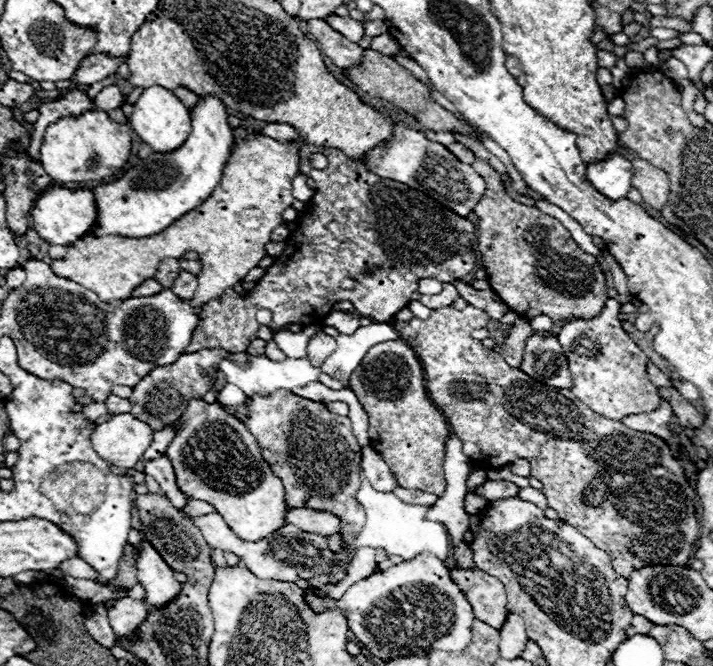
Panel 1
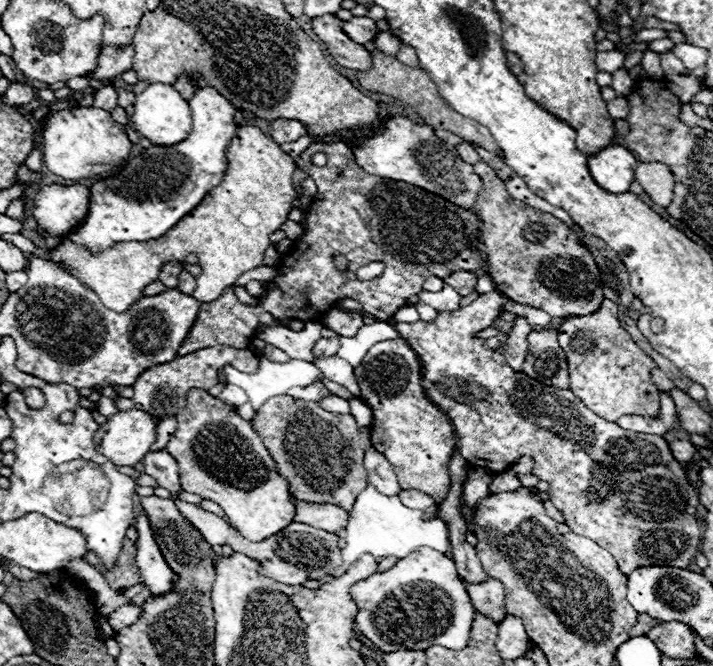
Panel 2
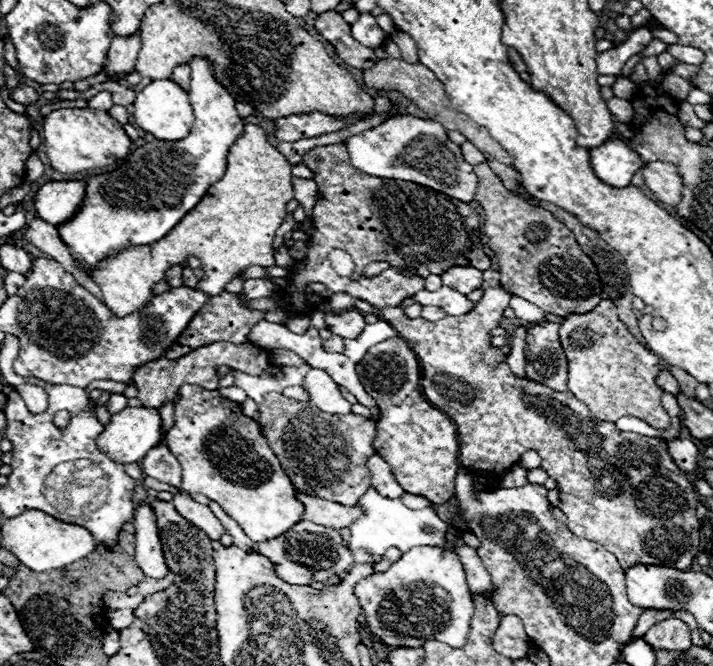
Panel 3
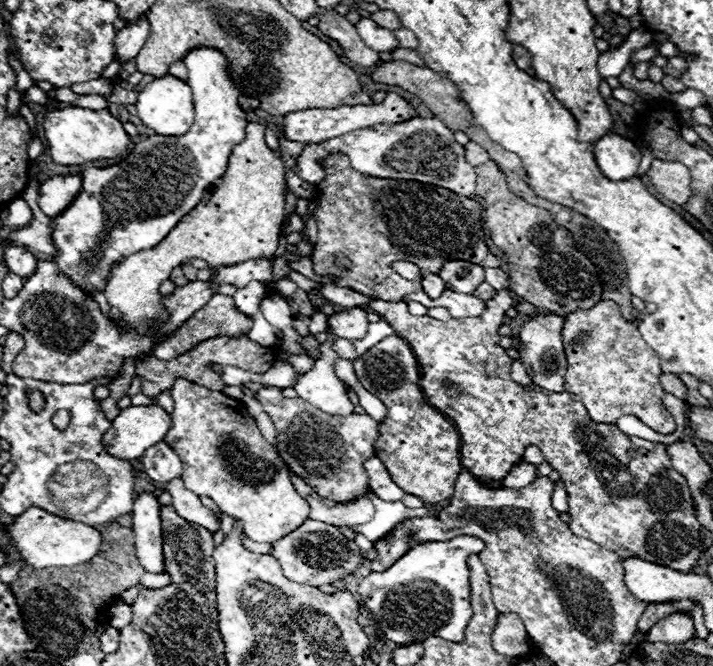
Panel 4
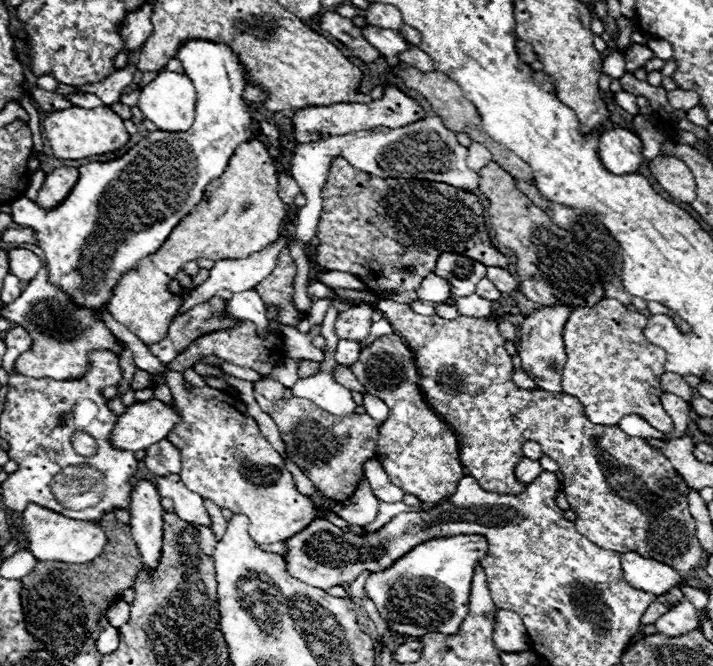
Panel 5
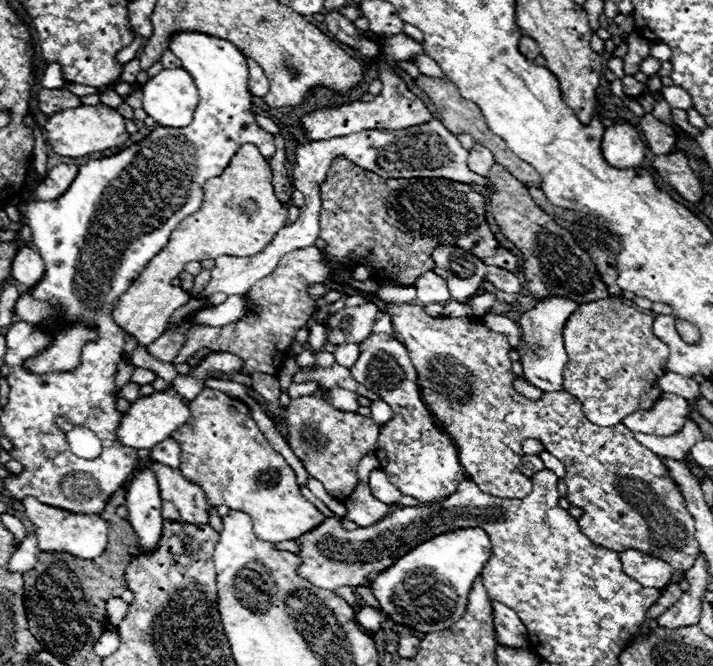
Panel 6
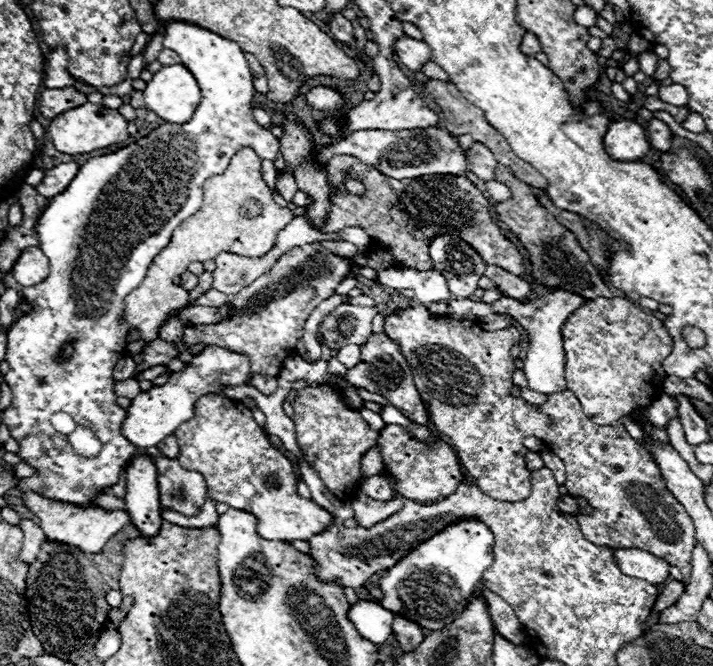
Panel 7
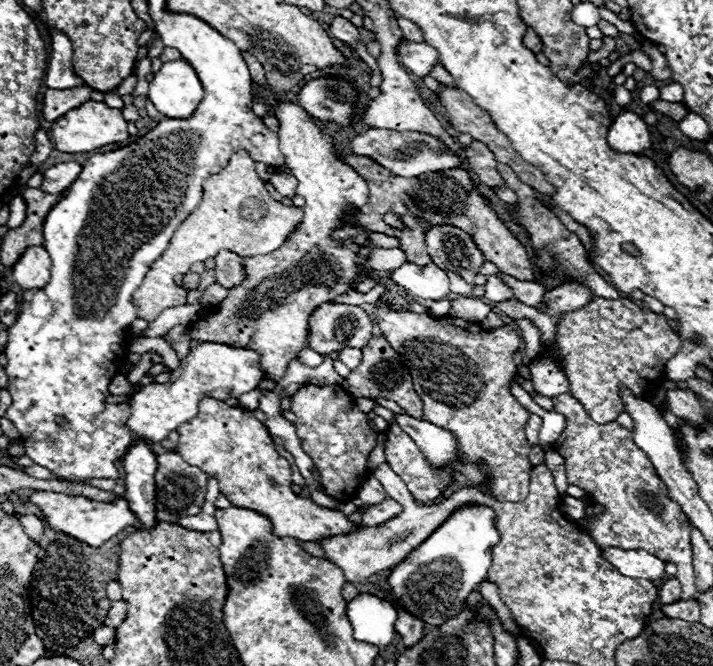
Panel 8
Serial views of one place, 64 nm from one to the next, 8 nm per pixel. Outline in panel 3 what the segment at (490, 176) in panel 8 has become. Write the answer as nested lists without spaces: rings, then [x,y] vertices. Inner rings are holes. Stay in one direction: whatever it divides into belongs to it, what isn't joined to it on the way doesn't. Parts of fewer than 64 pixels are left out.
[[[464,142],[460,148],[462,148],[462,156],[464,156],[464,160],[468,160],[468,164],[476,166],[476,164],[480,164],[480,162],[486,162],[484,154],[482,154],[472,142]]]

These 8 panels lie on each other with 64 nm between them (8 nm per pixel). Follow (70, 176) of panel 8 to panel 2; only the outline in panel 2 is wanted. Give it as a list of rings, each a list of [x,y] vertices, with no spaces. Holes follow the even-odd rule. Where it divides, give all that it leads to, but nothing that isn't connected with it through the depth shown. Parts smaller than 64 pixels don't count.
[[[82,184],[42,186],[34,198],[32,214],[42,230],[64,240],[88,216],[90,188]]]

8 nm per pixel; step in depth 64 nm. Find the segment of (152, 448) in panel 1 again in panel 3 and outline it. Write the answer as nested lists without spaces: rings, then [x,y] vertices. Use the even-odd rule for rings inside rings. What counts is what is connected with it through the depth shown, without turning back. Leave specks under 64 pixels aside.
[[[172,404],[162,406],[160,416],[162,416],[162,440],[160,440],[160,442],[164,442],[164,436],[166,436],[168,430],[174,426],[174,406],[172,406]]]

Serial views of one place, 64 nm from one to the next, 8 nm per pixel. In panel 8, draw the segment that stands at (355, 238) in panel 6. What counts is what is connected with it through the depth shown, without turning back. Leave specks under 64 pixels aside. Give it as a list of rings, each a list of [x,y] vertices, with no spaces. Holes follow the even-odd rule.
[[[340,154],[340,160],[344,160],[344,164],[352,166],[352,168],[356,168],[356,172],[360,172],[360,176],[364,176],[364,180],[370,188],[368,202],[362,208],[358,208],[358,214],[352,216],[350,220],[362,224],[368,232],[380,232],[380,234],[398,238],[400,250],[404,250],[408,262],[418,264],[418,266],[428,266],[430,256],[426,252],[426,230],[432,226],[438,226],[438,224],[452,224],[456,228],[464,228],[464,232],[468,232],[468,236],[472,236],[472,240],[478,244],[484,258],[488,262],[496,264],[506,274],[510,274],[518,280],[534,280],[536,278],[532,262],[530,262],[524,246],[520,246],[520,242],[512,236],[512,232],[494,214],[494,210],[484,200],[480,190],[468,178],[468,172],[464,172],[460,168],[452,168],[452,170],[444,170],[444,172],[428,172],[424,176],[408,180],[408,178],[392,176],[388,170],[380,168],[380,164],[364,158],[364,156]],[[386,212],[398,214],[406,228],[398,230],[394,226],[388,226],[384,222]]]

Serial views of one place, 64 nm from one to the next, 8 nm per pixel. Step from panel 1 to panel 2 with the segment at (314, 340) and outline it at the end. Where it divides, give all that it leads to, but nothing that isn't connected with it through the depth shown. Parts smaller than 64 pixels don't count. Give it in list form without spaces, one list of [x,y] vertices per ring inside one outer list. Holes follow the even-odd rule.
[[[320,338],[316,344],[314,344],[314,356],[318,358],[326,358],[326,356],[334,356],[340,348],[340,342],[338,338]]]

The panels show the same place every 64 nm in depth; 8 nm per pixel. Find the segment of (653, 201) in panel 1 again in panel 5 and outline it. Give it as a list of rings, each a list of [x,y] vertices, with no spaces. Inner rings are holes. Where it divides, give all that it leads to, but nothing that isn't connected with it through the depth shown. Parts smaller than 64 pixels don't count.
[[[656,156],[650,162],[650,174],[662,186],[666,194],[680,202],[692,202],[696,198],[696,184],[690,168],[678,158]]]

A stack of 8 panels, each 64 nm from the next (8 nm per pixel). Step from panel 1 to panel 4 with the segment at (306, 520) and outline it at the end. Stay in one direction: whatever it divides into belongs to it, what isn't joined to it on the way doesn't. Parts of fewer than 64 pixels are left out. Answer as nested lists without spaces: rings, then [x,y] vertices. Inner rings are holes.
[[[292,476],[292,484],[296,488],[296,492],[308,500],[310,504],[310,518],[312,520],[320,520],[326,524],[332,524],[336,528],[344,528],[344,526],[356,526],[356,524],[364,524],[370,521],[374,515],[374,507],[370,500],[360,498],[356,502],[332,502],[326,498],[320,498],[308,484],[304,484],[298,476]]]

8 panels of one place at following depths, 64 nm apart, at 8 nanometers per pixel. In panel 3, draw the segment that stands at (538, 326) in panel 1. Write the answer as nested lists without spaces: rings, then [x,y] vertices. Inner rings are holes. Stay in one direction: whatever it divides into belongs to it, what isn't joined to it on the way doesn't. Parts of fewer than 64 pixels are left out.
[[[512,296],[512,300],[510,300],[510,308],[516,312],[516,318],[520,318],[524,322],[536,324],[536,322],[546,320],[546,314],[542,310],[538,310],[534,304],[530,304],[526,300],[520,300],[516,296]]]

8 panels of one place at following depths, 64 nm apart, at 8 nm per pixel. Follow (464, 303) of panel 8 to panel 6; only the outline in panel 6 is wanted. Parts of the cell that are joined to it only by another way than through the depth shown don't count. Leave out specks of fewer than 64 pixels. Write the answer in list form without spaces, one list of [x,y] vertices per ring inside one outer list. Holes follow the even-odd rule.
[[[548,298],[538,302],[532,310],[526,310],[520,316],[520,328],[522,328],[522,368],[524,368],[524,376],[530,384],[534,384],[536,388],[540,388],[542,392],[558,392],[562,390],[562,372],[566,366],[566,350],[564,350],[564,338],[562,338],[562,328],[568,320],[568,316],[578,308],[576,302],[568,300],[568,298]],[[450,300],[450,302],[444,306],[442,316],[446,316],[446,318],[460,318],[460,316],[474,316],[474,314],[472,314],[472,310],[470,310],[466,304],[460,304],[460,302]]]

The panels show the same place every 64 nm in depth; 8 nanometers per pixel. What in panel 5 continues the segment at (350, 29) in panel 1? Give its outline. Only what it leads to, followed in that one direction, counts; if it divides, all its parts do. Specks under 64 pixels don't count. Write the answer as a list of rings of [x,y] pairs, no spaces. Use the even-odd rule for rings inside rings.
[[[366,24],[362,28],[362,36],[382,56],[396,56],[396,54],[400,54],[400,52],[404,52],[404,50],[410,48],[398,32],[380,32],[380,28],[372,28],[370,24]]]

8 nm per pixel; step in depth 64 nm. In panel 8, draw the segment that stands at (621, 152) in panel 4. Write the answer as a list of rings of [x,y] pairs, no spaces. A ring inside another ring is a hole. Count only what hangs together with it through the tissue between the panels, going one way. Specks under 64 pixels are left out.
[[[624,112],[612,122],[608,130],[608,144],[622,154],[642,154],[650,148],[650,130],[640,116]]]

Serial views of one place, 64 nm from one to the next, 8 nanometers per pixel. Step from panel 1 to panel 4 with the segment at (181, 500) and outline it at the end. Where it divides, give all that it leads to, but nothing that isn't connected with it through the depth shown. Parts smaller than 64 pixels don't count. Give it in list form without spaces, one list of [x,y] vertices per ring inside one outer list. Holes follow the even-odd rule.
[[[166,442],[148,448],[148,452],[142,456],[142,466],[148,478],[158,482],[168,482],[182,476],[182,462]]]

